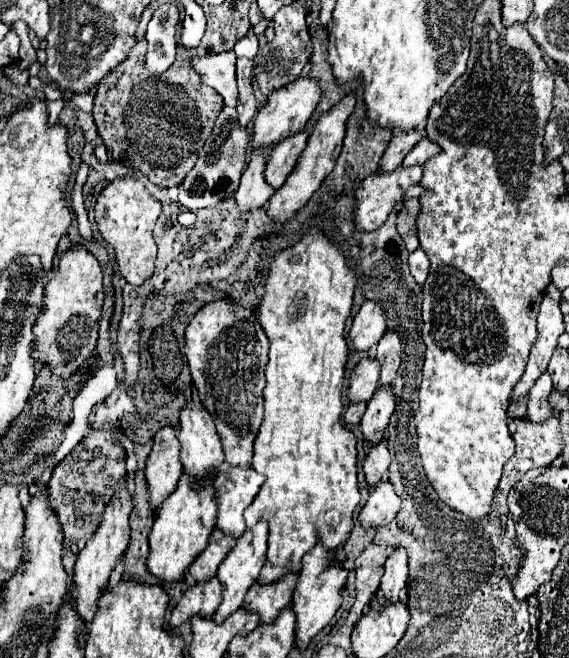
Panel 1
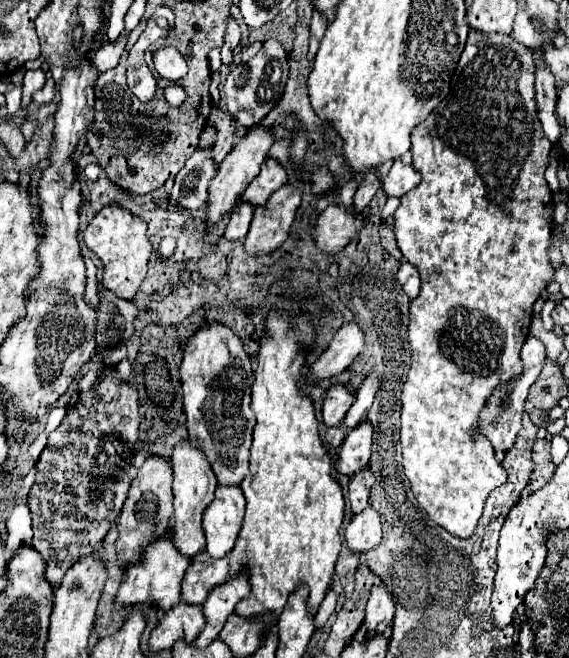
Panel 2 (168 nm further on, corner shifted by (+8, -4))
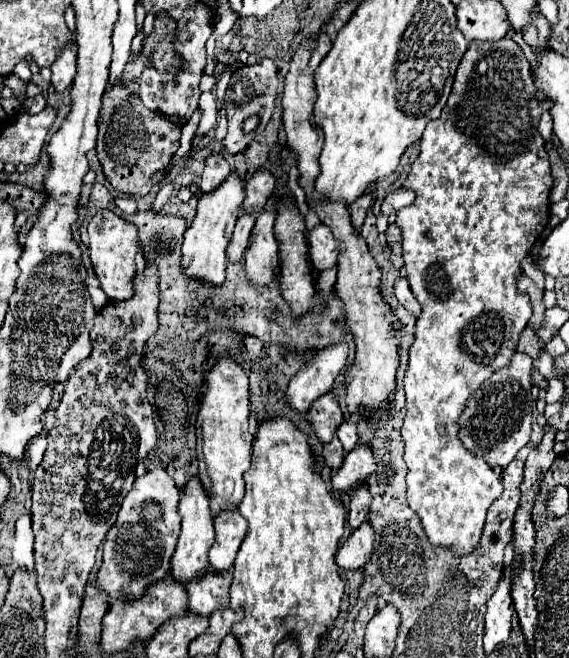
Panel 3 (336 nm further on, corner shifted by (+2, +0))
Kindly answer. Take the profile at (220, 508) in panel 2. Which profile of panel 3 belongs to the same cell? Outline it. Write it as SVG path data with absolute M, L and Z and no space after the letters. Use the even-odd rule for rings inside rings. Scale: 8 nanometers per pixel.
M221 510L215 516L215 544L209 550L209 564L213 570L227 570L247 534L247 520L239 510Z

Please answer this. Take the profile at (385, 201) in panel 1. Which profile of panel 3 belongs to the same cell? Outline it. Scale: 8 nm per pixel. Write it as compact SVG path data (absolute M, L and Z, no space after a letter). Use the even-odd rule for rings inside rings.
M321 224L315 226L309 232L309 256L311 256L311 264L315 270L323 272L327 268L331 268L333 264L337 264L337 256L339 256L339 246L337 240L333 236L333 232L329 230L329 226Z

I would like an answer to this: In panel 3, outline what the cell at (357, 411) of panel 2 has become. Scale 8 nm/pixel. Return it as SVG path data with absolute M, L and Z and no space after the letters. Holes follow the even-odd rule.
M343 422L343 424L339 426L339 430L337 430L337 438L341 440L345 452L349 452L349 450L357 444L357 440L359 440L359 436L357 436L357 424L353 424L353 422Z

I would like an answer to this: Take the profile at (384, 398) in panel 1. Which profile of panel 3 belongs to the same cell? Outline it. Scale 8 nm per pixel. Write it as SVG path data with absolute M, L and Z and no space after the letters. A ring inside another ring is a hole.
M359 444L345 454L345 460L341 468L333 474L331 482L335 490L351 490L363 484L373 472L375 472L375 460L371 454L371 446Z

